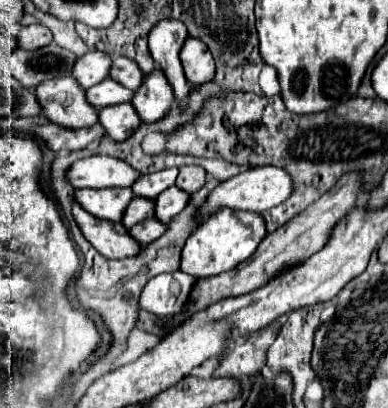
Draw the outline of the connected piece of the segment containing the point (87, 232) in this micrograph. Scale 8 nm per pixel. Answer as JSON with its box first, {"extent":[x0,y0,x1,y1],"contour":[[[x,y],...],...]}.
{"extent":[72,201,142,259],"contour":[[[76,201],[72,205],[72,215],[82,231],[82,235],[92,243],[96,251],[100,251],[108,259],[122,259],[138,253],[142,245],[138,245],[122,223],[102,221],[98,217],[90,217]]]}

